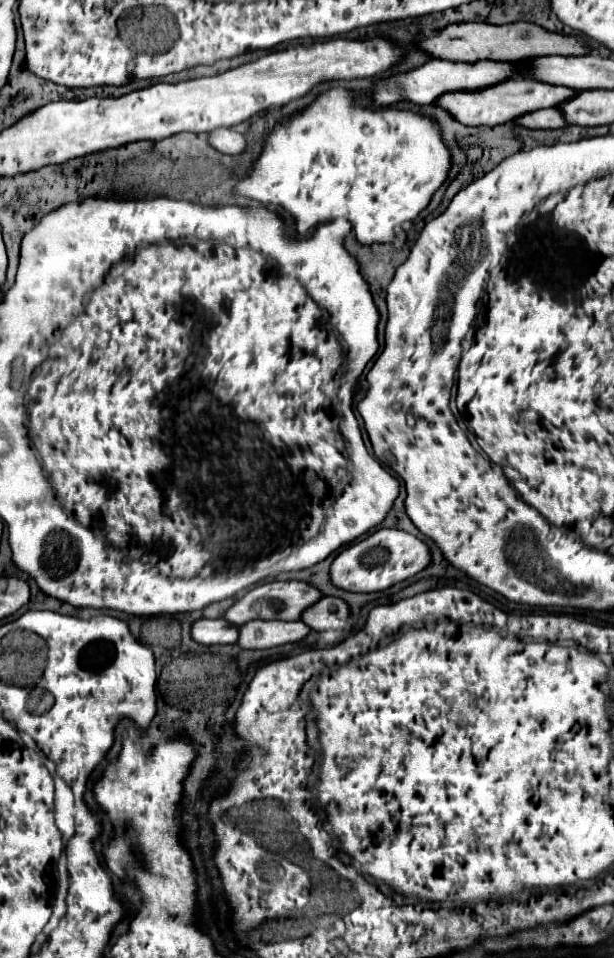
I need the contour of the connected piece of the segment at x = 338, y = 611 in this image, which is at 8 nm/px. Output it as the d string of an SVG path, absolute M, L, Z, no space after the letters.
M321 597L315 605L307 607L301 613L301 621L313 631L327 631L335 629L341 631L347 625L349 607L343 599L337 597Z

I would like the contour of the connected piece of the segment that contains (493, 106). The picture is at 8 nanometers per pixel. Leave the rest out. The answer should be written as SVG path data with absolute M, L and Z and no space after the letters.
M511 79L511 83L499 83L497 87L487 87L487 91L475 91L475 95L443 95L437 105L447 109L457 121L463 125L501 125L515 121L527 113L545 109L547 103L561 105L563 101L571 101L579 91L563 85L551 85L535 79Z

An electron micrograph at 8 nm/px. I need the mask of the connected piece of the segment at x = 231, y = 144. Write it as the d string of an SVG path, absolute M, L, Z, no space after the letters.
M217 129L217 131L209 133L207 141L211 147L215 147L217 151L227 153L227 155L237 155L245 149L243 135L233 131L233 129Z

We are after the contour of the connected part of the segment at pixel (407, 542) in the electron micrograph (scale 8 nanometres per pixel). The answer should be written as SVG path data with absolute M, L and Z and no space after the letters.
M377 529L369 537L343 549L333 559L329 577L331 577L331 583L339 589L353 591L353 593L373 593L373 591L383 591L419 573L427 565L429 565L429 549L421 539L401 529Z

